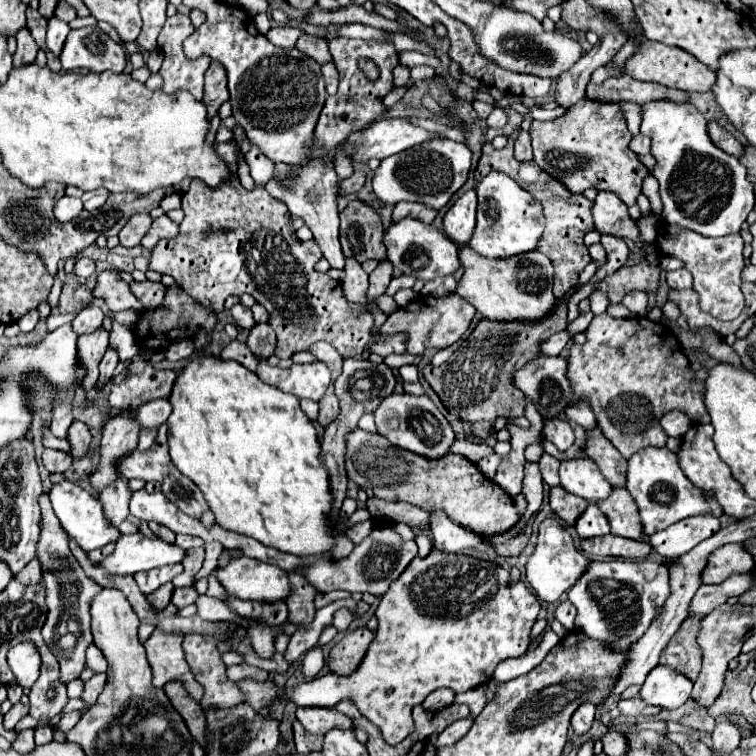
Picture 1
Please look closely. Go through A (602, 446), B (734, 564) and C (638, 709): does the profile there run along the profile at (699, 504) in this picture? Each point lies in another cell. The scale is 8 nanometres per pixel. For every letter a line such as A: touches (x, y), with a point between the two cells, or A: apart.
A: touches (626, 472)
B: apart
C: apart

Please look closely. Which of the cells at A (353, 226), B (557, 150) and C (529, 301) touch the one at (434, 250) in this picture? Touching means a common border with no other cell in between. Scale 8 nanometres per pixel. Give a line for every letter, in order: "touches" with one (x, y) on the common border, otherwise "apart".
A: touches (384, 245)
B: apart
C: touches (459, 259)

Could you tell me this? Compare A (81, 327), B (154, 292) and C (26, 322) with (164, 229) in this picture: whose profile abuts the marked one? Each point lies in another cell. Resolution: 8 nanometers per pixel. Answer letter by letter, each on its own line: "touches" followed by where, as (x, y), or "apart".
A: apart
B: apart
C: apart

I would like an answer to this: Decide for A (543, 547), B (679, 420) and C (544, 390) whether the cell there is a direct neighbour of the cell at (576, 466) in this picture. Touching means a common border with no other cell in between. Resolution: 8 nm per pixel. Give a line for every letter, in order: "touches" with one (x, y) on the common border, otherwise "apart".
A: apart
B: apart
C: apart

